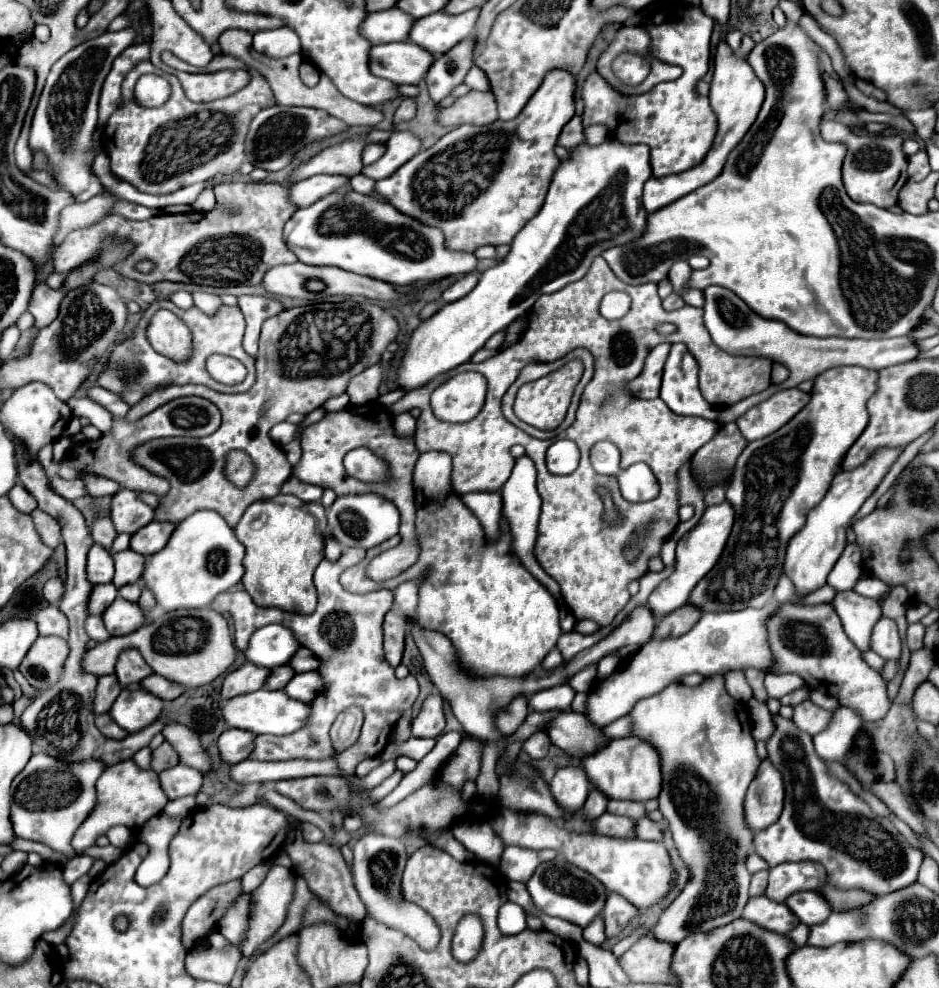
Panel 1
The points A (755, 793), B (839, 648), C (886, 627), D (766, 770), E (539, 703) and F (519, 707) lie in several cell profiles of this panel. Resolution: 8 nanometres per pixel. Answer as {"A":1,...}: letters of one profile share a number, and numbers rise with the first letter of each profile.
{"A":1,"B":2,"C":3,"D":1,"E":4,"F":5}

